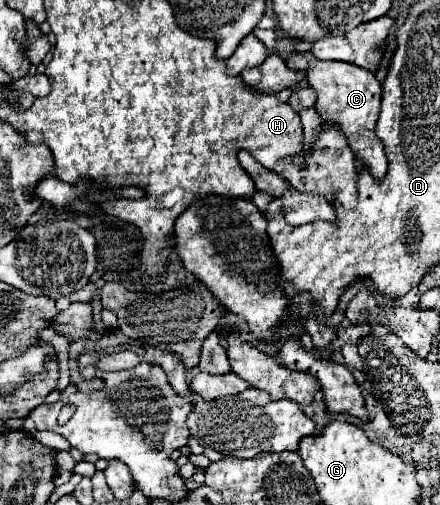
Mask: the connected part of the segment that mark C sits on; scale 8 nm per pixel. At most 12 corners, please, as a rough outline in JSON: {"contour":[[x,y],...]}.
{"contour":[[293,52],[307,72],[315,110],[343,128],[351,150],[381,180],[383,142],[375,136],[381,84],[347,62]]}

